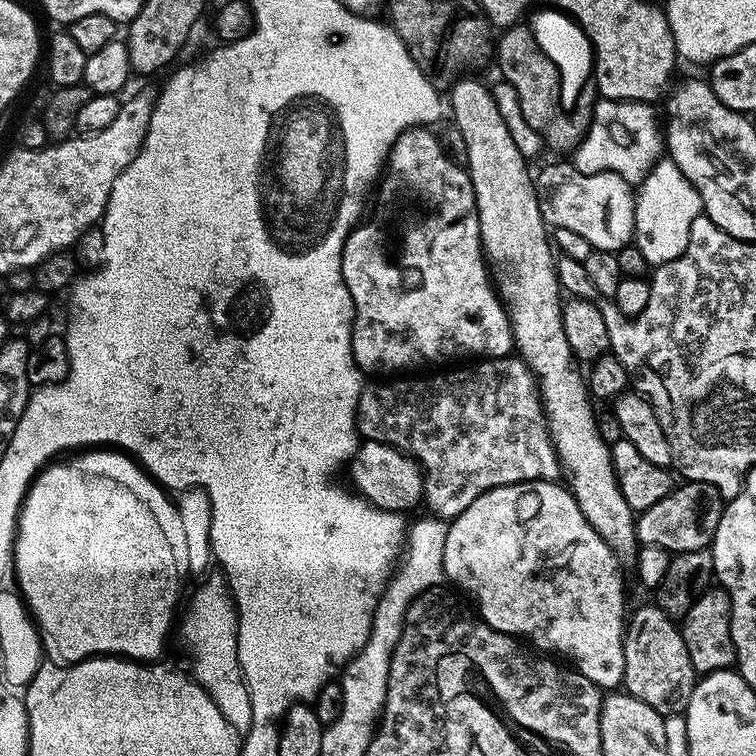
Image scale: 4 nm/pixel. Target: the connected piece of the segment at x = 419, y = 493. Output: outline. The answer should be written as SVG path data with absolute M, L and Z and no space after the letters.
M364 440L350 461L351 468L353 484L351 487L376 508L404 514L407 513L407 508L421 503L424 495L424 473L411 455L382 442Z

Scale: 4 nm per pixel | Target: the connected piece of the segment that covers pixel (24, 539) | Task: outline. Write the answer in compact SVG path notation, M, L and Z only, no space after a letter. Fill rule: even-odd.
M88 450L83 454L76 454L69 464L60 464L61 462L52 462L47 465L37 475L36 479L32 481L28 495L23 497L20 506L20 519L14 528L14 576L16 572L16 580L18 585L18 591L24 598L25 604L28 606L28 611L33 620L36 621L36 627L40 629L40 642L44 646L45 657L51 663L54 664L76 664L80 660L87 660L89 658L95 658L101 654L111 654L117 658L127 658L129 660L135 660L137 662L152 662L157 659L156 656L164 648L164 643L168 640L168 631L172 628L172 615L176 612L176 603L180 600L180 556L182 558L188 556L188 547L186 546L186 533L182 530L182 518L178 514L173 497L169 495L167 491L161 485L157 484L131 456L119 451L119 450Z

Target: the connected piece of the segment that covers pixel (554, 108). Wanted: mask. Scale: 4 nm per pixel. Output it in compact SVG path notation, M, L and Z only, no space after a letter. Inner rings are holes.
M542 60L540 66L548 66L548 72L526 72L522 66L520 70L508 70L506 75L512 78L508 84L514 86L514 90L518 94L518 102L522 106L522 114L526 114L526 122L530 122L530 126L534 126L534 130L538 130L540 136L544 137L544 143L549 149L557 148L558 151L564 152L575 149L576 145L584 139L584 135L588 133L588 127L592 121L592 106L598 99L596 91L596 81L591 80L586 84L586 88L580 88L578 95L574 96L570 106L564 106L564 98L562 98L562 70L558 64L548 64L546 60Z

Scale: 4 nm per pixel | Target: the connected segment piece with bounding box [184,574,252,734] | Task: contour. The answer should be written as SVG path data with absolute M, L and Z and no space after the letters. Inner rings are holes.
M215 574L192 596L188 604L188 617L184 620L184 636L192 647L192 664L196 667L194 679L210 694L210 698L222 710L222 714L236 728L237 732L247 732L252 719L250 718L250 694L244 681L244 672L240 669L238 658L238 626L236 625L236 604L232 601L232 591L223 575Z

